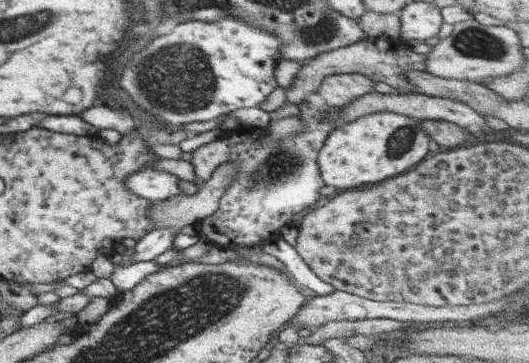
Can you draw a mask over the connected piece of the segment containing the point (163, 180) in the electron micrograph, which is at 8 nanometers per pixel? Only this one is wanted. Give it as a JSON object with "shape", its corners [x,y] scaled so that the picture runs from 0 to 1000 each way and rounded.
{"shape":[[[270,463],[233,496],[233,515],[251,532],[257,543],[270,548],[310,551],[327,540],[342,540],[336,515],[338,488],[312,477],[312,471],[293,471],[293,466]]]}

